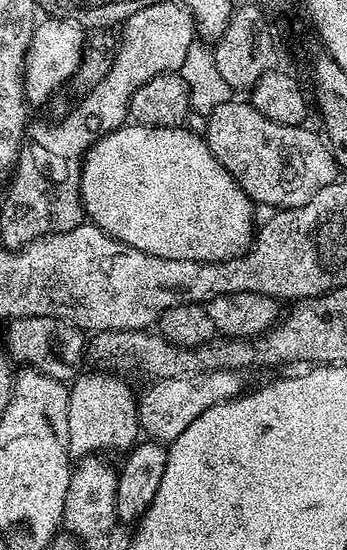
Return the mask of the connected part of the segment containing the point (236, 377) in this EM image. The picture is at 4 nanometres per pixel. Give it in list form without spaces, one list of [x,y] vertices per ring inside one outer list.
[[[202,370],[198,374],[186,374],[182,378],[161,378],[153,381],[145,394],[138,398],[140,429],[151,441],[171,444],[202,412],[214,408],[214,404],[228,402],[245,393],[245,375],[238,370]]]

